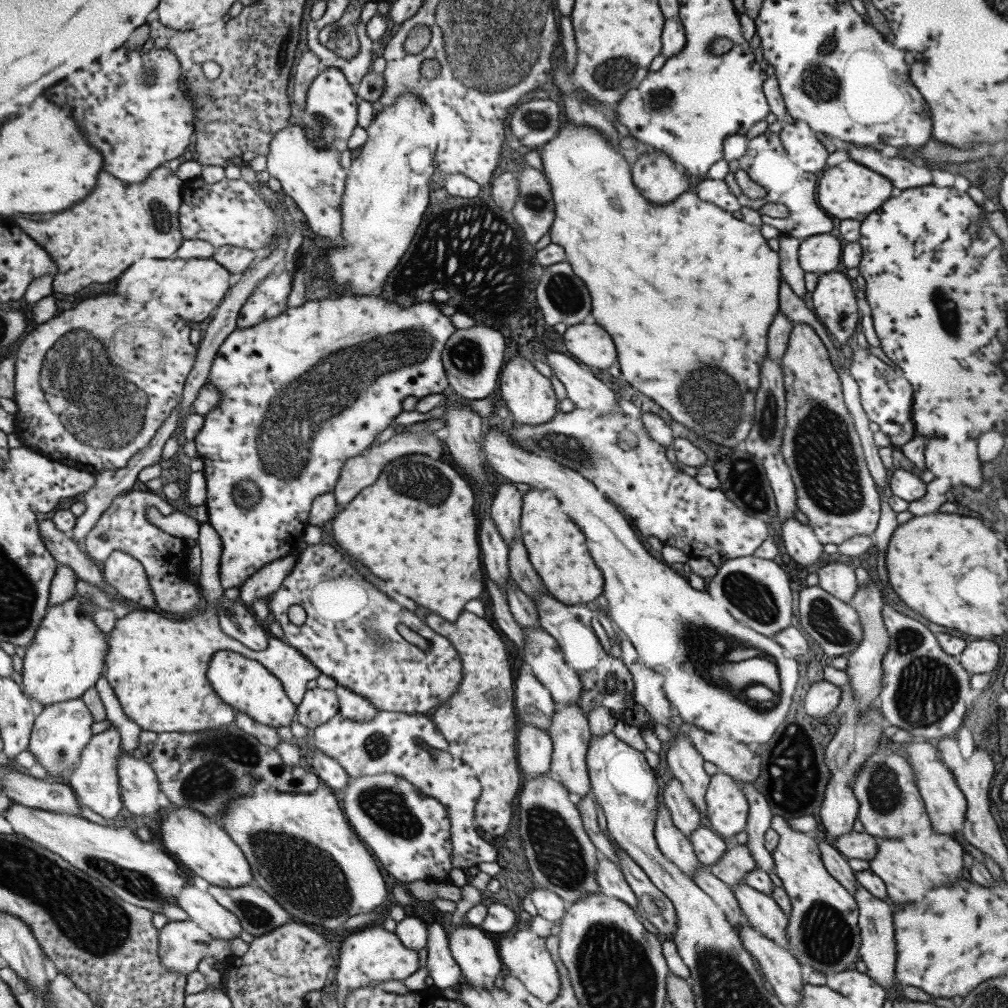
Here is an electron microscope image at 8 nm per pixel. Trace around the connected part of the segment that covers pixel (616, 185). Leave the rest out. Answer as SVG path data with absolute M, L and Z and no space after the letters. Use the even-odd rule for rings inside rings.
M564 113L564 121L561 122L560 128L558 132L543 145L538 147L540 158L542 159L542 168L543 174L546 176L548 182L550 182L550 187L552 187L552 199L554 199L554 222L553 226L550 228L550 238L551 242L554 244L558 244L562 246L565 252L566 261L570 263L572 270L574 270L574 274L578 275L578 278L581 278L584 281L584 284L587 286L588 290L590 290L590 298L592 298L592 308L590 314L590 320L595 322L596 324L600 324L602 328L612 337L614 341L616 350L617 350L617 360L620 363L620 372L621 376L630 386L634 386L642 392L642 394L646 394L648 398L652 398L658 406L662 406L664 410L668 411L671 418L674 418L676 422L680 422L684 426L688 427L690 430L696 432L700 436L708 439L709 441L714 441L722 446L728 447L739 447L742 446L746 438L750 434L750 429L752 428L754 417L755 417L755 396L757 393L758 385L760 384L760 373L761 373L761 362L764 360L764 357L767 355L767 336L770 324L772 324L772 320L774 320L775 314L779 309L779 289L780 289L780 278L781 272L779 269L780 259L778 253L773 249L768 247L767 239L764 238L761 234L761 230L759 228L750 226L750 224L746 224L742 219L734 218L733 213L716 206L715 204L708 203L703 201L696 193L694 192L684 192L682 196L676 198L676 201L670 202L670 204L666 204L666 206L656 206L656 204L650 204L650 202L646 202L646 198L642 198L642 194L638 192L638 188L634 186L634 181L632 181L632 172L630 172L630 166L628 166L628 162L624 160L624 156L618 153L619 150L616 150L612 144L610 144L610 140L608 138L604 138L598 130L594 130L594 128L590 128L590 126L574 126L574 124L570 124L570 122L565 121L565 113ZM700 370L712 370L714 372L714 376L696 376L696 372L700 372Z

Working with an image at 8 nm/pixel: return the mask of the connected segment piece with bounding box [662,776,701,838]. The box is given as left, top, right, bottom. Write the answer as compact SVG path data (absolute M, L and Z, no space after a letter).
M674 776L666 784L662 792L664 803L669 808L674 826L681 830L688 838L700 824L701 812L689 801L683 791L682 784Z

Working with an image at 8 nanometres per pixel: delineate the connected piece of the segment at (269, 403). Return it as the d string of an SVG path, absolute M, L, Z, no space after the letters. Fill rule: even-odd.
M344 296L334 300L329 299L320 300L320 302L305 302L305 304L302 304L302 306L299 308L287 308L286 310L283 310L282 314L279 314L276 318L259 322L256 326L251 326L250 328L237 328L226 337L226 340L224 340L222 344L220 344L217 350L217 355L214 357L210 369L209 379L218 387L218 390L222 392L223 399L221 400L221 403L214 410L212 410L212 412L209 412L205 416L204 425L201 428L202 430L198 432L197 436L193 440L194 444L196 444L198 453L197 456L201 458L202 462L204 463L203 471L205 474L205 479L207 480L207 501L205 502L208 513L207 521L214 527L214 530L216 530L221 538L222 552L221 561L219 564L219 577L221 578L221 585L224 590L228 588L241 587L245 580L248 580L250 576L252 576L254 573L257 573L258 570L260 570L263 566L266 566L268 563L274 562L275 560L285 557L286 555L289 555L291 552L295 551L298 544L303 541L303 532L304 529L307 528L307 520L312 506L312 501L317 496L334 490L334 487L338 482L340 469L347 458L361 455L367 449L369 449L373 444L376 443L377 434L381 430L384 430L388 425L396 426L394 418L403 411L402 400L404 398L414 396L414 398L421 399L429 394L443 393L449 387L445 368L441 359L441 352L444 349L447 338L452 336L452 333L456 330L456 328L454 325L452 325L450 316L446 316L440 312L441 307L442 304L438 304L437 302L434 302L434 300L430 300L426 303L421 301L420 303L416 303L416 305L410 307L400 307L400 305L388 304L388 301L384 302L384 300L376 296ZM248 480L255 482L256 486L259 486L259 491L261 492L260 500L255 504L255 506L251 506L250 508L248 508Z

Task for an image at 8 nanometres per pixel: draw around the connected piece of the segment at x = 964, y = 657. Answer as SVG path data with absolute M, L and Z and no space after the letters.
M988 638L968 644L958 660L970 676L990 673L1000 666L1000 646L997 639Z

